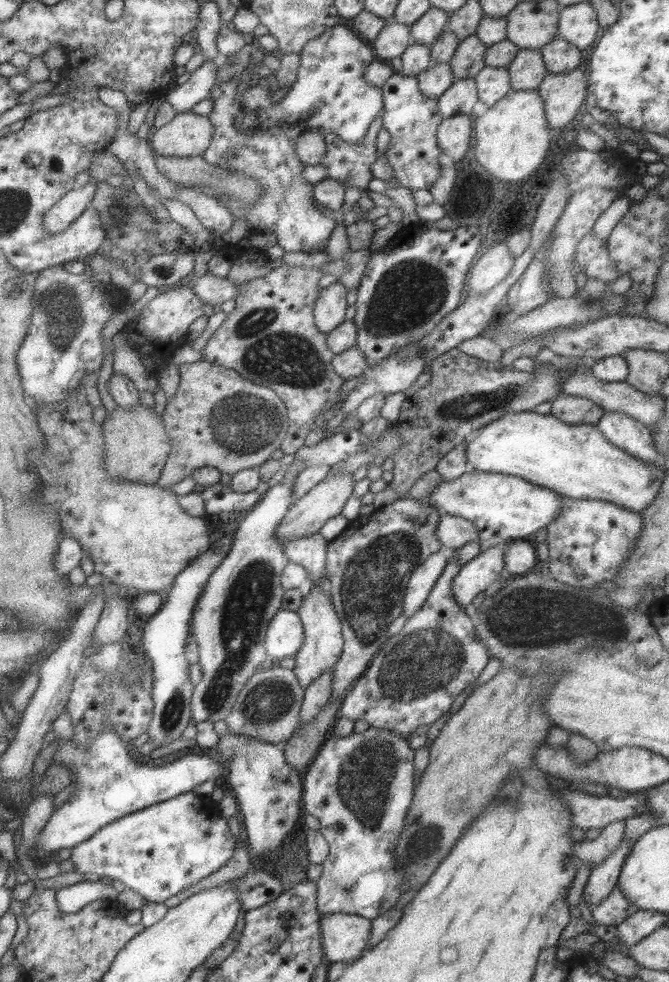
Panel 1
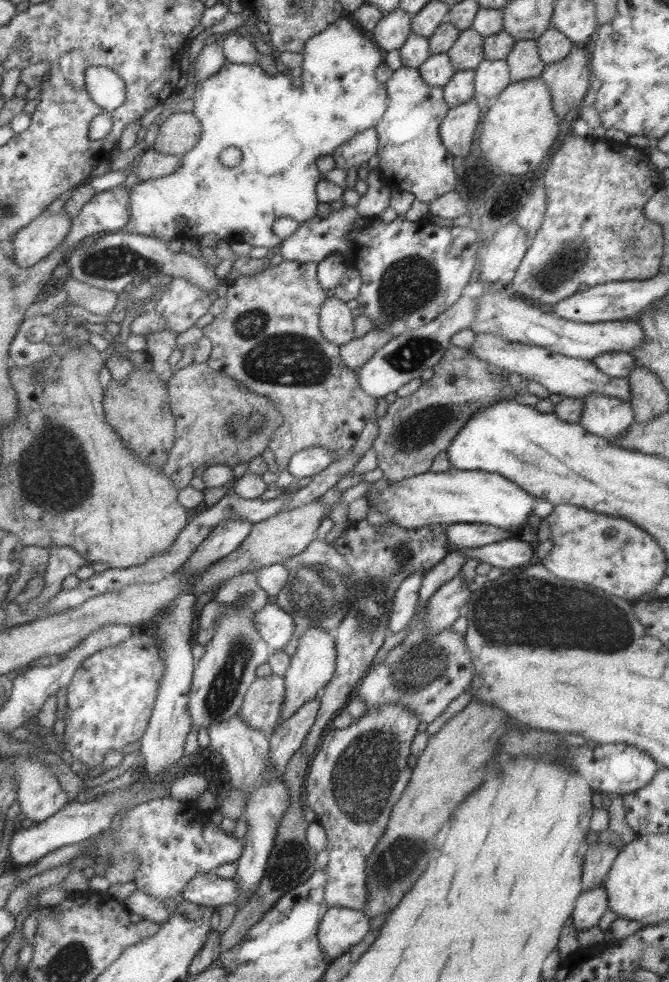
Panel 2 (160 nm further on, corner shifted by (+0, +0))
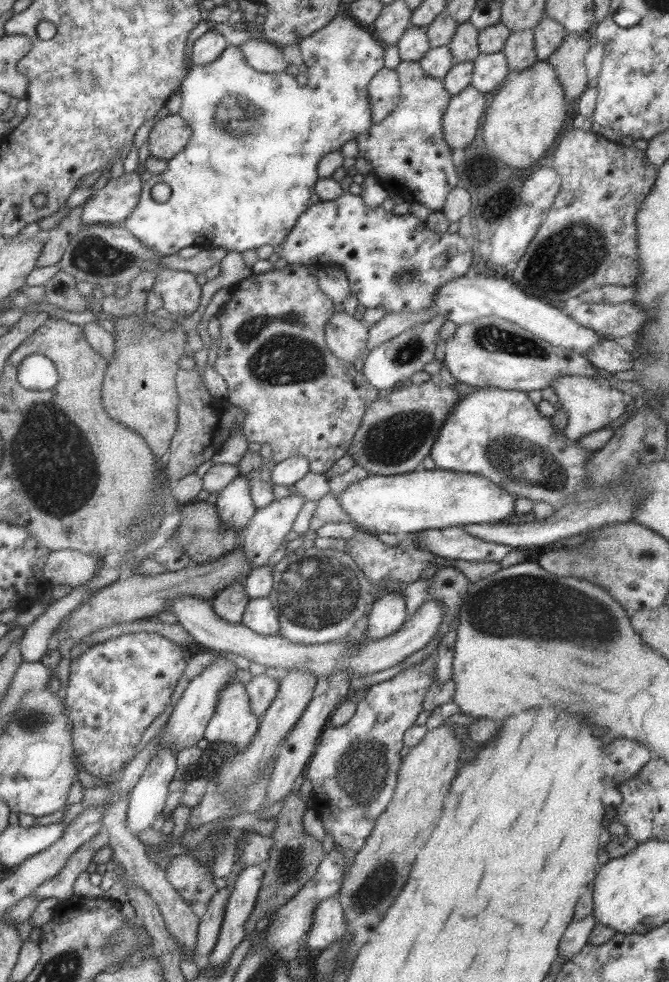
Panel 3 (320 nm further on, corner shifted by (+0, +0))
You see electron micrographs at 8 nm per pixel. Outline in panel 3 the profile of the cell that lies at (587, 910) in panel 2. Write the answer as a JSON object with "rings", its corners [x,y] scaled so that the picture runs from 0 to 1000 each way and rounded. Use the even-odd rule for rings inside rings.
{"rings":[[[879,931],[874,935],[857,934],[848,942],[840,956],[834,959],[833,974],[849,980],[868,965],[877,963],[877,954],[889,942],[891,939],[885,931]]]}

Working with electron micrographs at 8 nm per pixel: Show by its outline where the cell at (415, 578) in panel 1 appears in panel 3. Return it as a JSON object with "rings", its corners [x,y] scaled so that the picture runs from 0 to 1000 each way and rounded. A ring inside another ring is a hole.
{"rings":[[[596,601],[577,604],[558,613],[547,625],[546,651],[570,651],[592,644],[608,630],[605,610]]]}

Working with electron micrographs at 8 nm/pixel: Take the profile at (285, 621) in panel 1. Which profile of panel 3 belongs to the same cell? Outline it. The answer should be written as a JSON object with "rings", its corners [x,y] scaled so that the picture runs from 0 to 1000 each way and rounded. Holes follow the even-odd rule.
{"rings":[[[399,608],[374,610],[363,622],[360,635],[390,648],[414,648],[417,631]]]}

